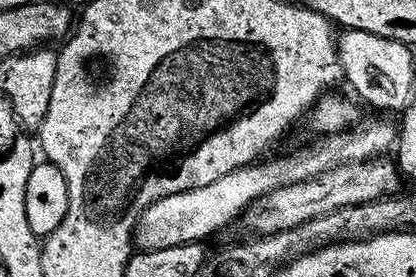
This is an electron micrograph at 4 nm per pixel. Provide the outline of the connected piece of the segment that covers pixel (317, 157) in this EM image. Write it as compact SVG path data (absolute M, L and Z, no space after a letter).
M371 122L368 126L361 126L324 137L320 141L323 143L312 150L303 150L300 154L277 158L273 162L261 160L250 166L242 166L239 170L231 170L221 176L221 180L213 180L213 184L205 184L205 188L193 188L189 192L177 192L173 196L157 200L139 217L139 224L133 235L134 241L144 250L160 250L173 248L177 244L203 242L210 234L217 233L222 226L229 225L234 218L236 221L251 203L273 192L278 186L315 178L318 174L333 169L340 162L360 162L366 158L378 158L386 155L390 146L392 149L396 145L397 130L394 125L391 127L387 122Z

